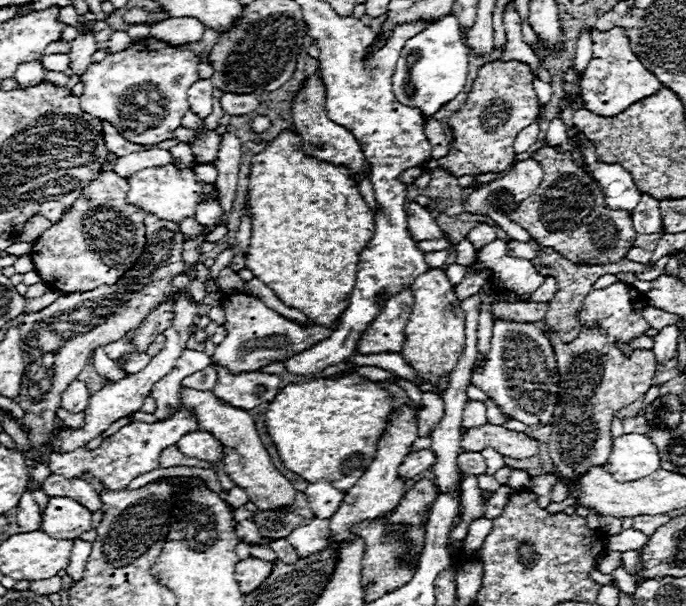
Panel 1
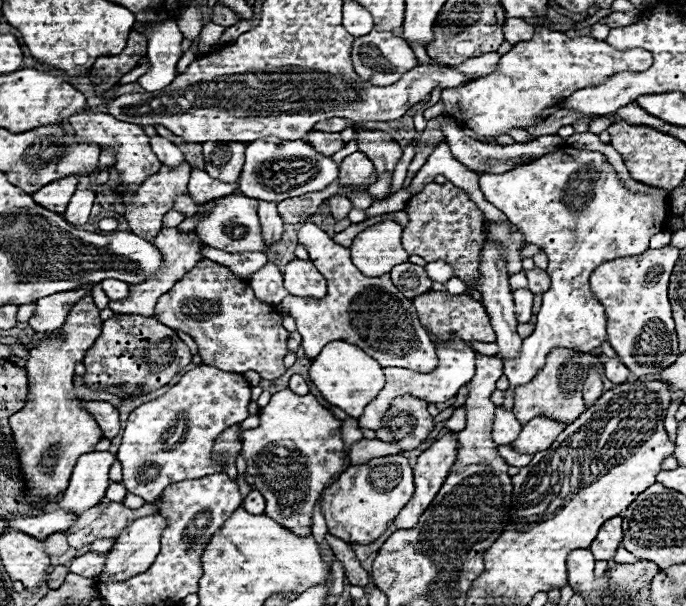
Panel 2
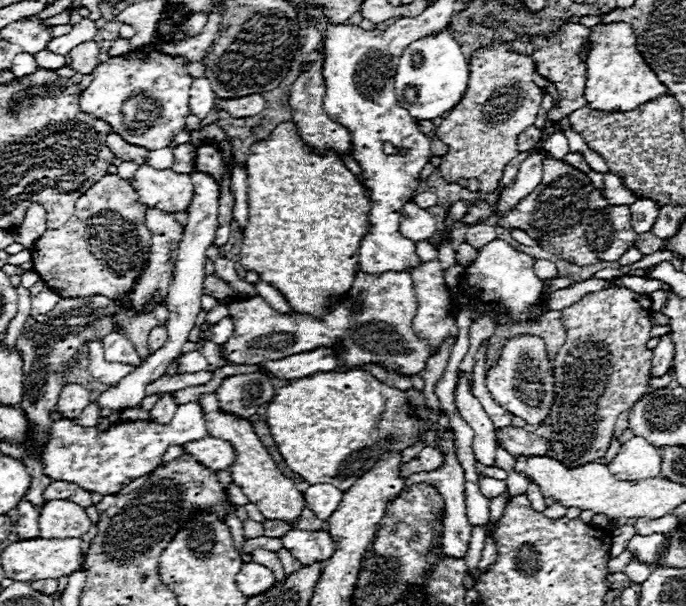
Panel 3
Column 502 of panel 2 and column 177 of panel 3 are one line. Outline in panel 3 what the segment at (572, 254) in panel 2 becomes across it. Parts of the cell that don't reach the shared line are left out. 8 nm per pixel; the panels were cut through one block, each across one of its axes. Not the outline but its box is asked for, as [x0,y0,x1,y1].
[130,166,194,424]

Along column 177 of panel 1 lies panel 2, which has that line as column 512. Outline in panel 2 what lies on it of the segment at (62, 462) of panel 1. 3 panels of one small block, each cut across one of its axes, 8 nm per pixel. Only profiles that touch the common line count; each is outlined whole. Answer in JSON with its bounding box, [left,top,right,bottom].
[494,408,522,444]

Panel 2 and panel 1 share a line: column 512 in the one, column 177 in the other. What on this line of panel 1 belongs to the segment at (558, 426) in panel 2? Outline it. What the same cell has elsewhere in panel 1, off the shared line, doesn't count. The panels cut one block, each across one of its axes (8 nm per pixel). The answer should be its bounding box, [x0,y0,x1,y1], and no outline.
[176,432,222,462]

